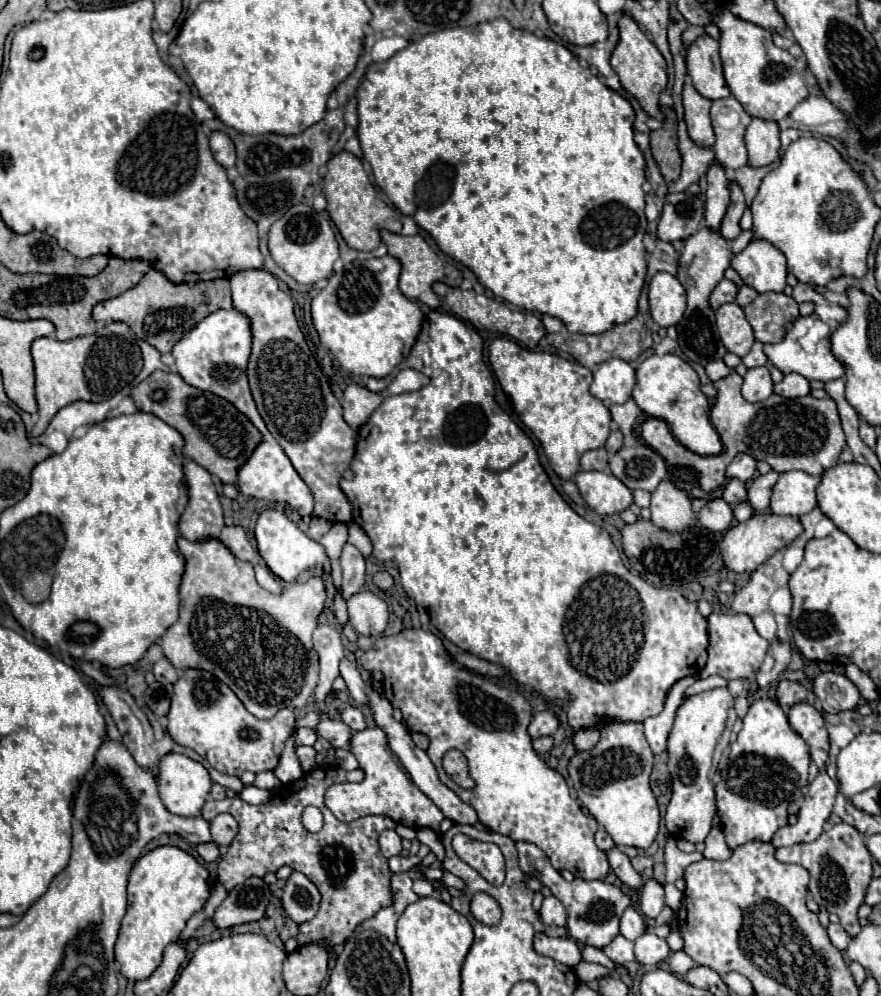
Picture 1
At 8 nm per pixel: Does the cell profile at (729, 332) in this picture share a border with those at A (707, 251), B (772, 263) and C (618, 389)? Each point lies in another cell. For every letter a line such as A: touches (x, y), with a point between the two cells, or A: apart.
A: touches (718, 332)
B: apart
C: apart

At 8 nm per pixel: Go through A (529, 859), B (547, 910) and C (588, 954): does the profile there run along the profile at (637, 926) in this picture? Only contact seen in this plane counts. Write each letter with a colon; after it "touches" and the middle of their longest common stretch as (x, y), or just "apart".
A: touches (620, 917)
B: apart
C: apart

